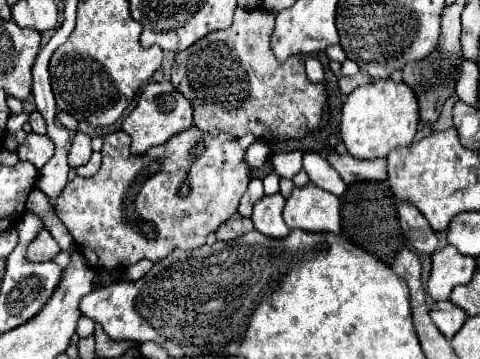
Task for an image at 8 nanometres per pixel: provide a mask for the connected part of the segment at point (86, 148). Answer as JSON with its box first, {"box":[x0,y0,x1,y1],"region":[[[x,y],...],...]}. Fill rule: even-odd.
{"box":[68,133,92,167],"region":[[[76,133],[68,151],[68,165],[70,167],[80,167],[84,163],[88,163],[92,155],[92,147],[90,147],[90,137],[86,133]]]}

